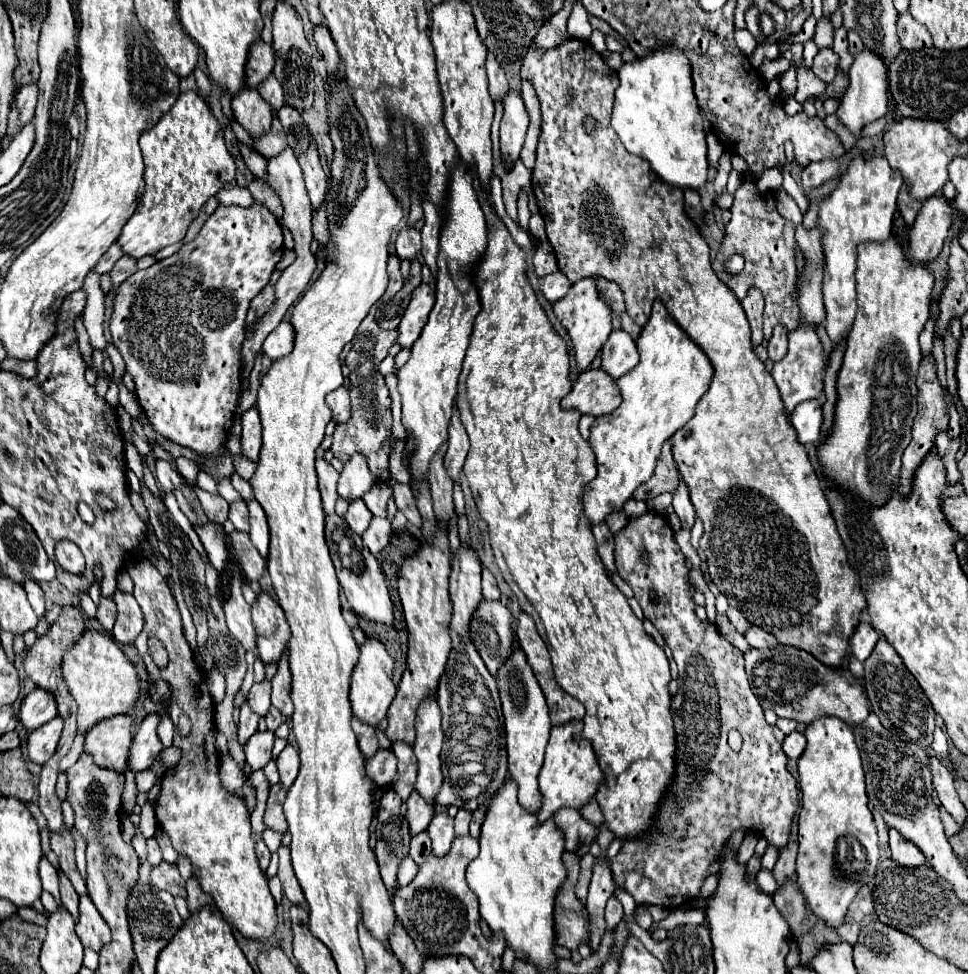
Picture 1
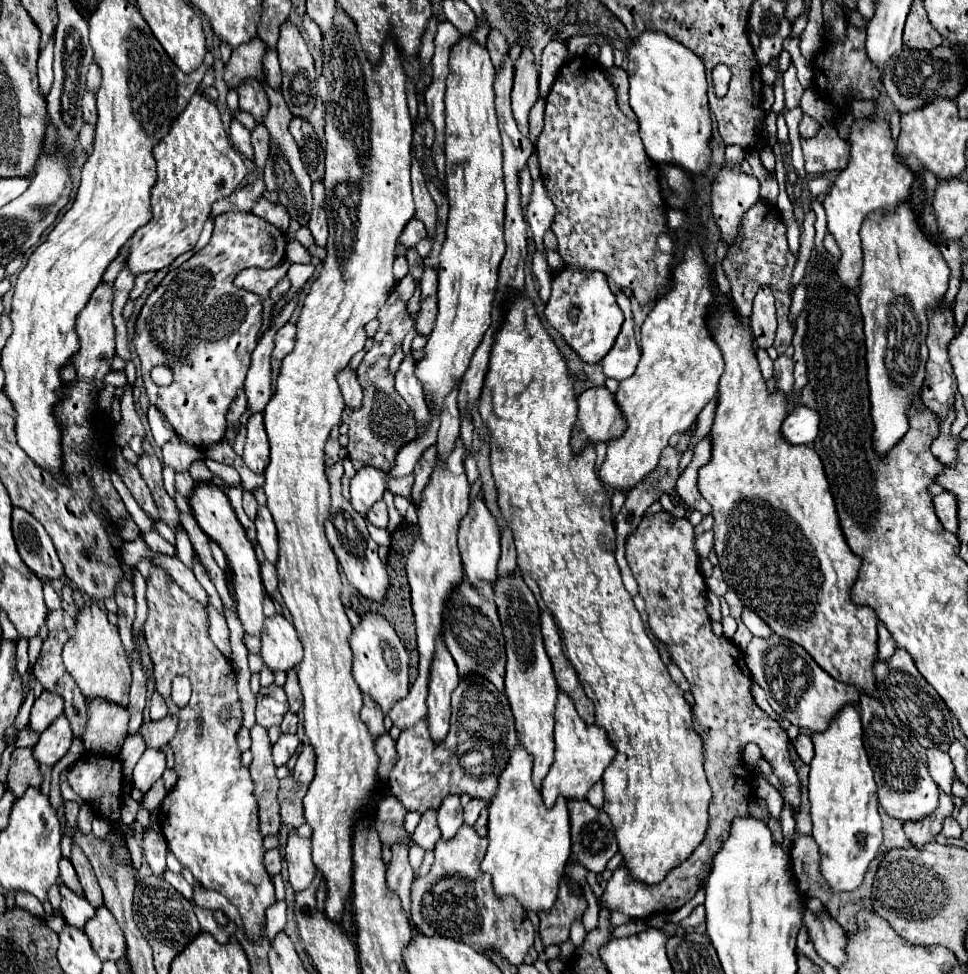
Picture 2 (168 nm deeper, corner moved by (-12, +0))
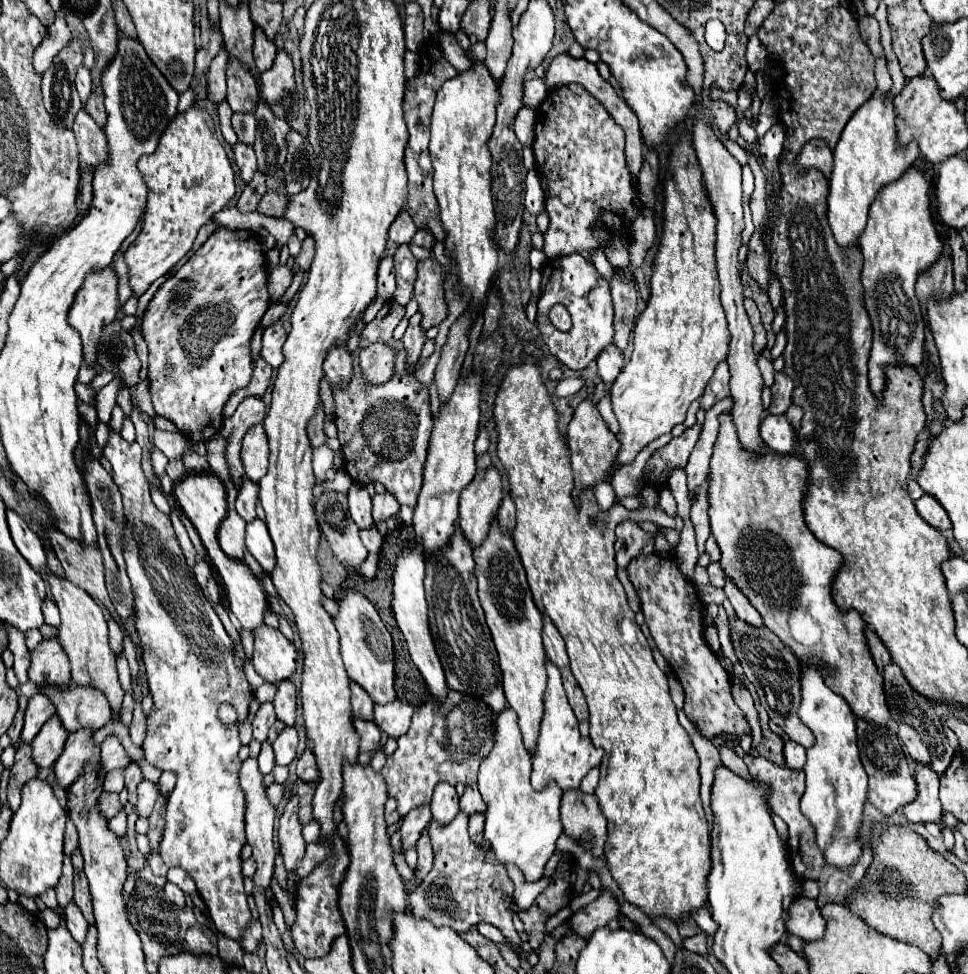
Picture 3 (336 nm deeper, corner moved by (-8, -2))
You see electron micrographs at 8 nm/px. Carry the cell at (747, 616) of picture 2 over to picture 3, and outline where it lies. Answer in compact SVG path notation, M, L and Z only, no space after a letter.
M730 577L724 579L724 587L722 587L722 589L724 589L726 597L730 599L730 603L732 603L734 611L738 613L740 619L748 621L748 625L756 625L756 627L762 625L762 617L760 617L760 613L752 607L752 603L744 597L744 593L736 587L736 583L734 583Z

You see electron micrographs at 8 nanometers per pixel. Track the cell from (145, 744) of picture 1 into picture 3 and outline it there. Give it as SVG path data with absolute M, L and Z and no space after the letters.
M144 779L144 781L138 785L138 803L136 803L136 813L138 813L138 817L148 817L148 815L150 815L154 803L156 803L156 797L158 797L156 785Z

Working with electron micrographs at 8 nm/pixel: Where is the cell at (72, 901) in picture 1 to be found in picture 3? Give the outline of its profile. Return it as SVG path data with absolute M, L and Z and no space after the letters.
M64 857L62 877L60 877L58 885L56 885L56 895L58 895L58 905L60 905L60 907L66 907L66 905L72 901L72 891L74 891L72 877L74 877L74 871L72 871L70 857Z

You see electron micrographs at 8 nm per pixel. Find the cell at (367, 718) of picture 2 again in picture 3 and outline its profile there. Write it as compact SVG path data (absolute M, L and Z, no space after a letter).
M350 681L350 691L352 691L352 715L372 721L372 709L374 709L374 701L370 699L370 695L360 689L360 685L356 685L354 681Z

